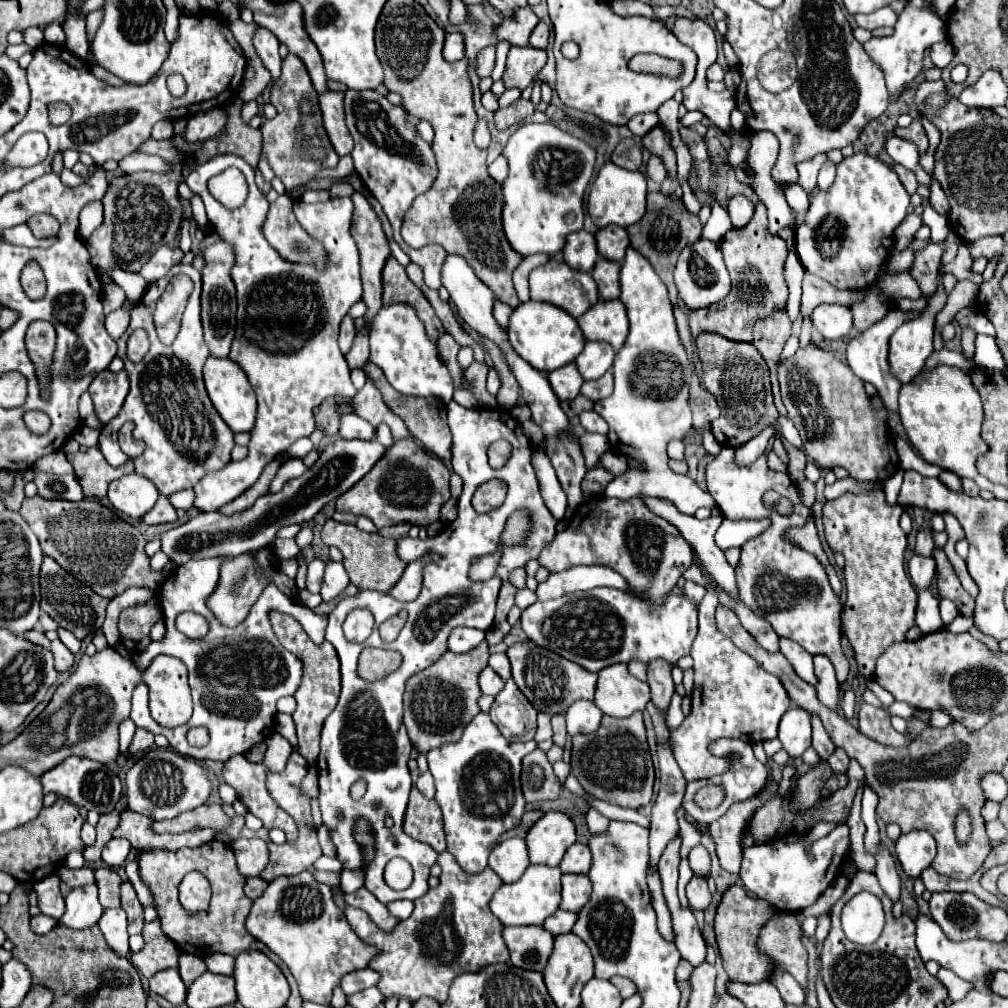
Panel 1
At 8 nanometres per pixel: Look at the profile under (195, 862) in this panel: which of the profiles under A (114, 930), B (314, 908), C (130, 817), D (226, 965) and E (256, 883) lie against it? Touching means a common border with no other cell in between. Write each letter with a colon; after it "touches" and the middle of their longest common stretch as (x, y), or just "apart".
A: apart
B: touches (251, 933)
C: touches (178, 849)
D: touches (221, 953)
E: touches (245, 892)

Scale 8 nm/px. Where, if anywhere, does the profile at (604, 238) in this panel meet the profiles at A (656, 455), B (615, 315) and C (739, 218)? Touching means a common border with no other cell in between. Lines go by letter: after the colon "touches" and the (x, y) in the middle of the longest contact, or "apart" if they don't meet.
A: touches (624, 254)
B: apart
C: apart

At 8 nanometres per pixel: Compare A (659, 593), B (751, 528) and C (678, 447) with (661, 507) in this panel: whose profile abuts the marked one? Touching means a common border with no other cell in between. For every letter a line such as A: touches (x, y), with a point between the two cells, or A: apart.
A: touches (668, 521)
B: touches (714, 537)
C: apart

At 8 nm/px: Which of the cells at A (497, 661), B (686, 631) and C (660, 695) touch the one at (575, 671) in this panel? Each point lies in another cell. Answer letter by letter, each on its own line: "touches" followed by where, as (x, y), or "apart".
A: touches (509, 663)
B: touches (561, 655)
C: apart

